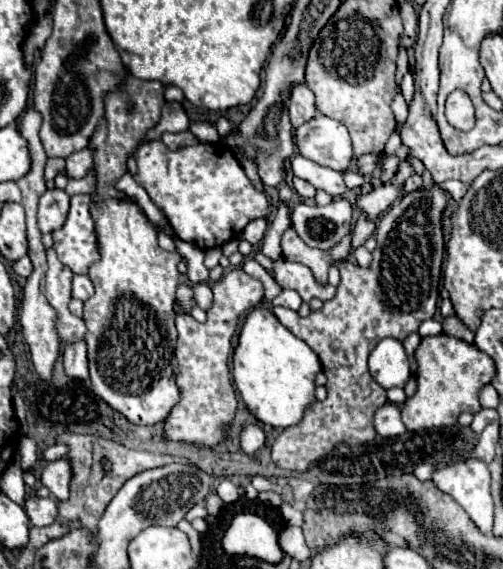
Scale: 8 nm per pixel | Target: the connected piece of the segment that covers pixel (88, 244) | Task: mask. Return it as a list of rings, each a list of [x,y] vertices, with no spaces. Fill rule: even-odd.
[[[72,196],[66,224],[52,232],[54,250],[62,264],[74,274],[86,274],[86,268],[98,260],[98,242],[94,236],[94,220],[90,216],[90,196]]]

